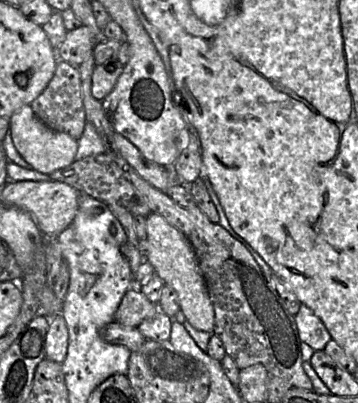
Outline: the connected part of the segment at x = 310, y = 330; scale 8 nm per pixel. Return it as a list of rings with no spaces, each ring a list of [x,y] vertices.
[[[301,304],[295,320],[301,341],[306,342],[314,350],[323,350],[331,339],[331,335],[313,310]]]

